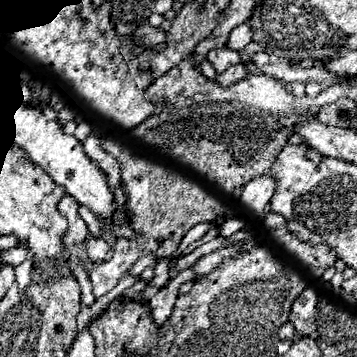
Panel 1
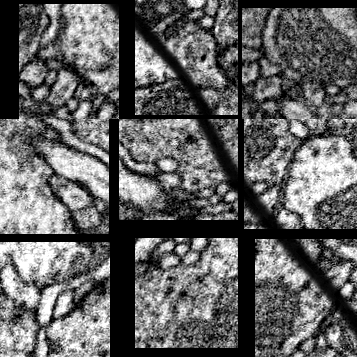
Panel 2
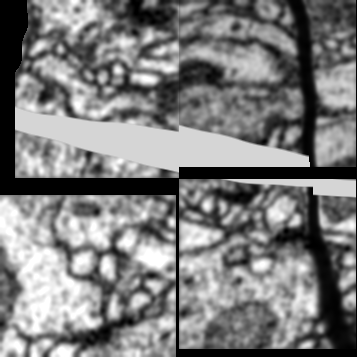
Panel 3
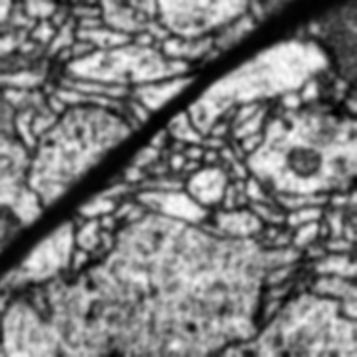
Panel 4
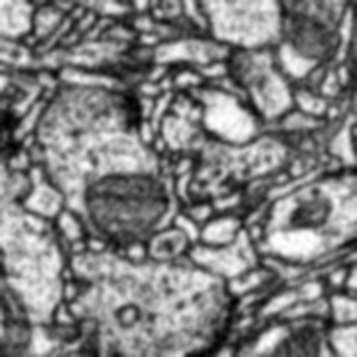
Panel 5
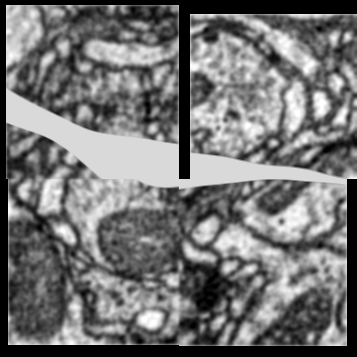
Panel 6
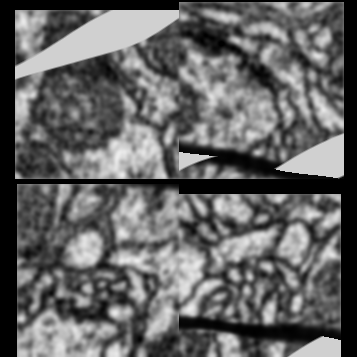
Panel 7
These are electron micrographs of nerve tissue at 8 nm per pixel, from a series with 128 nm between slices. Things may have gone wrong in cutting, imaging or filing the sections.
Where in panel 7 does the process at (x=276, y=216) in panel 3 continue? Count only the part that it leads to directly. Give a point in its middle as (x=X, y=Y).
(x=85, y=251)

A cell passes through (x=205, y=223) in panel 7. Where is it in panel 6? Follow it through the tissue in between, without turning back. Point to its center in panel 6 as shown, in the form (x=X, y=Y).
(x=63, y=47)

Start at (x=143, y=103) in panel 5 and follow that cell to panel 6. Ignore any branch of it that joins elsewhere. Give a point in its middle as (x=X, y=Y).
(x=160, y=73)

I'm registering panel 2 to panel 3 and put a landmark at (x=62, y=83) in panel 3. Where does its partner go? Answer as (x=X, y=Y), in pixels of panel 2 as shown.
(x=65, y=96)

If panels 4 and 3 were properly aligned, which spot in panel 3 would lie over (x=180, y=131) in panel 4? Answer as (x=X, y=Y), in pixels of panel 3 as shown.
(x=252, y=133)

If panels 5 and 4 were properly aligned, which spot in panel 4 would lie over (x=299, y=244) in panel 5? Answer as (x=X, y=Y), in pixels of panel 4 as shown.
(x=281, y=195)

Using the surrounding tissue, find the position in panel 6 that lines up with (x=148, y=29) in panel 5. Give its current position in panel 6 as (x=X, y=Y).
(x=146, y=35)

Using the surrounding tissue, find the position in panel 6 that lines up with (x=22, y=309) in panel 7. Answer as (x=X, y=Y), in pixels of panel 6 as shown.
(x=159, y=328)

